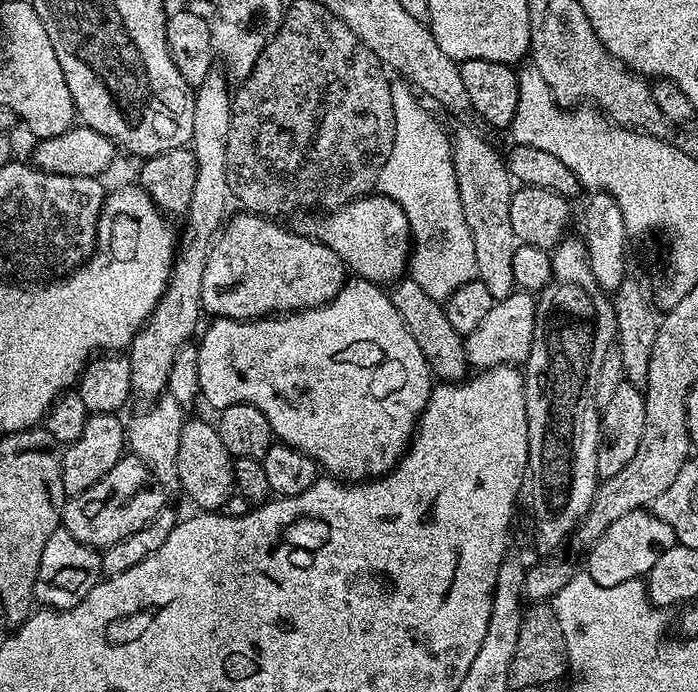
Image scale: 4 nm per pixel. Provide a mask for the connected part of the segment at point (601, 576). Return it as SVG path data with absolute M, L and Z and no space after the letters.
M638 508L628 514L622 514L598 538L595 544L587 549L588 564L586 570L598 586L618 586L622 582L639 580L647 577L648 571L677 543L676 535L670 525L658 518L655 511Z

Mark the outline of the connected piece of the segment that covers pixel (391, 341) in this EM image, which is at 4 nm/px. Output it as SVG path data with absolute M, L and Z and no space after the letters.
M348 278L338 290L338 294L330 302L317 308L307 308L301 312L273 314L258 320L225 320L216 318L204 332L204 337L196 344L198 356L198 382L200 396L213 410L219 410L231 404L253 404L266 418L272 427L272 435L281 444L289 444L291 448L302 450L315 460L327 475L345 482L375 480L377 476L385 476L397 462L403 458L412 442L412 434L416 431L416 423L424 412L426 402L434 387L432 367L426 362L422 350L418 350L418 342L414 342L414 334L406 330L402 322L402 314L394 310L391 295L381 285L373 284L363 278Z

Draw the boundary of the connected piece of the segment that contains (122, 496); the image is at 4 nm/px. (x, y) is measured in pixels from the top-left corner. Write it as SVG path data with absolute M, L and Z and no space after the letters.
M125 454L98 478L98 482L94 482L94 486L65 499L62 526L74 534L78 542L103 550L114 546L114 542L122 542L122 538L128 538L134 530L146 526L154 514L161 512L166 506L164 492L165 485L156 481L137 456Z

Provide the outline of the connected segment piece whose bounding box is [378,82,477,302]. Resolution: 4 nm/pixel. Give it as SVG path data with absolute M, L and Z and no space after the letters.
M396 82L392 84L392 105L394 106L394 146L390 150L390 158L386 158L386 166L382 166L378 177L378 192L381 196L389 196L394 202L398 202L398 206L402 206L402 210L408 219L408 228L412 231L412 246L410 249L410 279L418 282L418 286L422 286L422 290L426 290L426 294L430 294L430 298L441 302L448 300L450 294L454 294L454 290L458 290L458 286L466 286L466 282L477 279L476 263L474 262L474 238L470 238L470 226L466 226L466 214L462 214L462 198L458 194L458 178L454 174L454 162L452 161L452 143L447 131L440 129L440 124L416 101L417 93L413 91L407 83Z

